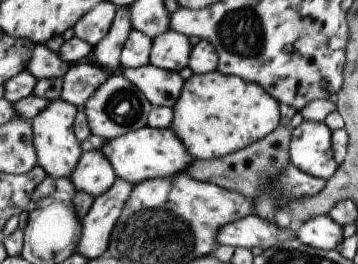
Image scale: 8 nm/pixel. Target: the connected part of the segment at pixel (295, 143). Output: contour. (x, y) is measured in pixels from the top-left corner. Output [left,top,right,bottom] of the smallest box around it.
[289,120,337,181]

